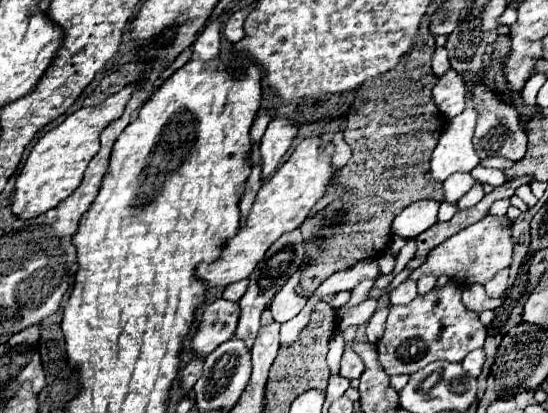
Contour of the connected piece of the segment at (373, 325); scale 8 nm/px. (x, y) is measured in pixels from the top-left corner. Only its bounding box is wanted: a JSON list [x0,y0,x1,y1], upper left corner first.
[367,308,389,342]

